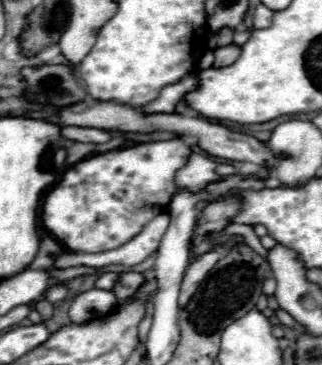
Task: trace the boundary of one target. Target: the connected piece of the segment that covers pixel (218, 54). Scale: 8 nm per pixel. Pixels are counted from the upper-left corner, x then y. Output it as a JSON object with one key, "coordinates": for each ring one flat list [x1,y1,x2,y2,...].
{"coordinates":[[229,44,229,46,223,46,223,48,217,48,215,50,215,66,229,66,233,64,237,58,239,58,239,52,241,48,235,46,235,44]]}

